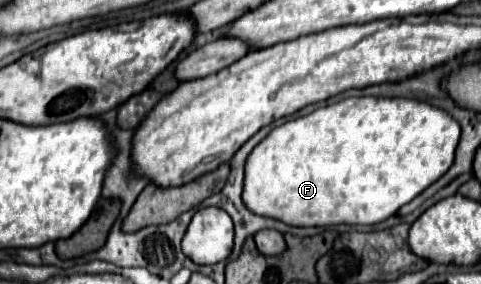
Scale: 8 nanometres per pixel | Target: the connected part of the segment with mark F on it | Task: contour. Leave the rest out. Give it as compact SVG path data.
M349 97L345 101L315 109L309 115L291 119L279 127L275 127L247 157L245 163L245 187L243 187L243 201L253 209L253 213L261 213L265 217L273 217L277 221L283 221L285 225L293 227L325 227L325 225L375 225L385 221L387 217L395 215L403 205L407 205L411 199L415 199L423 189L427 189L431 183L435 183L453 163L453 153L457 147L461 135L461 127L449 113L421 101L403 99L403 97Z

